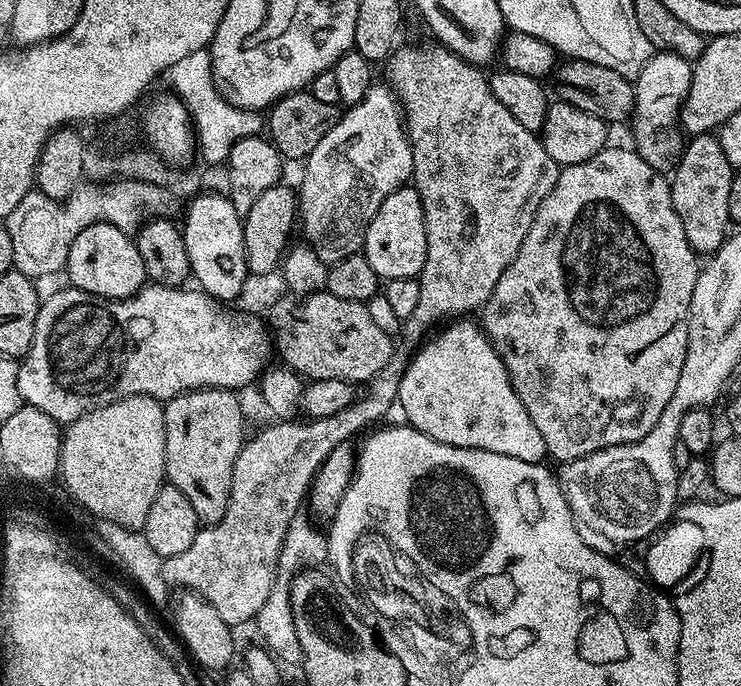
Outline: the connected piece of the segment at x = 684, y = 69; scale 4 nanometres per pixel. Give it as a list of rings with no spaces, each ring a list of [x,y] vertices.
[[[656,50],[634,79],[636,106],[630,120],[632,136],[636,139],[634,149],[650,167],[661,174],[667,173],[684,153],[686,136],[678,121],[680,108],[690,90],[692,65],[693,61],[678,54]]]

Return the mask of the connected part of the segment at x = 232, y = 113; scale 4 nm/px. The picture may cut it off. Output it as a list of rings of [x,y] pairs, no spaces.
[[[204,49],[186,54],[179,62],[168,69],[167,80],[173,88],[173,93],[186,106],[188,116],[192,119],[193,132],[196,134],[197,151],[208,166],[223,165],[229,156],[234,142],[242,137],[259,135],[265,127],[263,115],[253,109],[235,108],[222,98],[214,86],[211,53]]]

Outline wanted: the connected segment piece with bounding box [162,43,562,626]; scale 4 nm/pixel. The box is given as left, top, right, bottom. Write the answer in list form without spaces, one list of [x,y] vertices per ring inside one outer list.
[[[401,43],[386,60],[386,83],[395,92],[404,118],[412,147],[411,183],[420,195],[426,222],[426,262],[418,277],[422,295],[418,297],[414,314],[403,321],[401,340],[395,345],[390,361],[372,380],[367,381],[366,392],[363,391],[355,402],[337,414],[316,420],[277,421],[270,428],[262,429],[253,440],[252,437],[245,439],[234,462],[226,514],[222,514],[217,524],[201,527],[194,542],[190,542],[182,554],[174,554],[163,561],[162,580],[165,585],[173,584],[176,590],[195,592],[210,602],[210,606],[214,606],[214,610],[218,610],[218,614],[222,614],[224,621],[230,625],[255,621],[270,598],[287,528],[299,513],[300,502],[303,496],[305,499],[325,458],[335,446],[351,441],[354,434],[369,429],[372,422],[384,417],[391,406],[393,408],[399,397],[404,367],[421,341],[437,325],[479,313],[483,309],[490,294],[494,294],[494,286],[498,286],[498,278],[502,278],[506,266],[510,266],[518,254],[539,204],[558,182],[561,165],[546,154],[543,139],[537,133],[526,130],[526,126],[521,126],[511,116],[510,110],[494,98],[488,76],[480,73],[483,71],[477,65],[469,64],[447,48],[435,47]]]

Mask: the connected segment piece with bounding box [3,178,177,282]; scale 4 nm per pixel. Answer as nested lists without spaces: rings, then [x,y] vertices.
[[[113,178],[107,182],[81,182],[64,200],[47,197],[39,190],[30,190],[10,210],[3,221],[10,236],[12,268],[26,274],[34,282],[43,276],[63,273],[68,267],[70,246],[86,226],[109,224],[132,234],[149,218],[172,218],[176,212],[175,191],[150,182]]]

